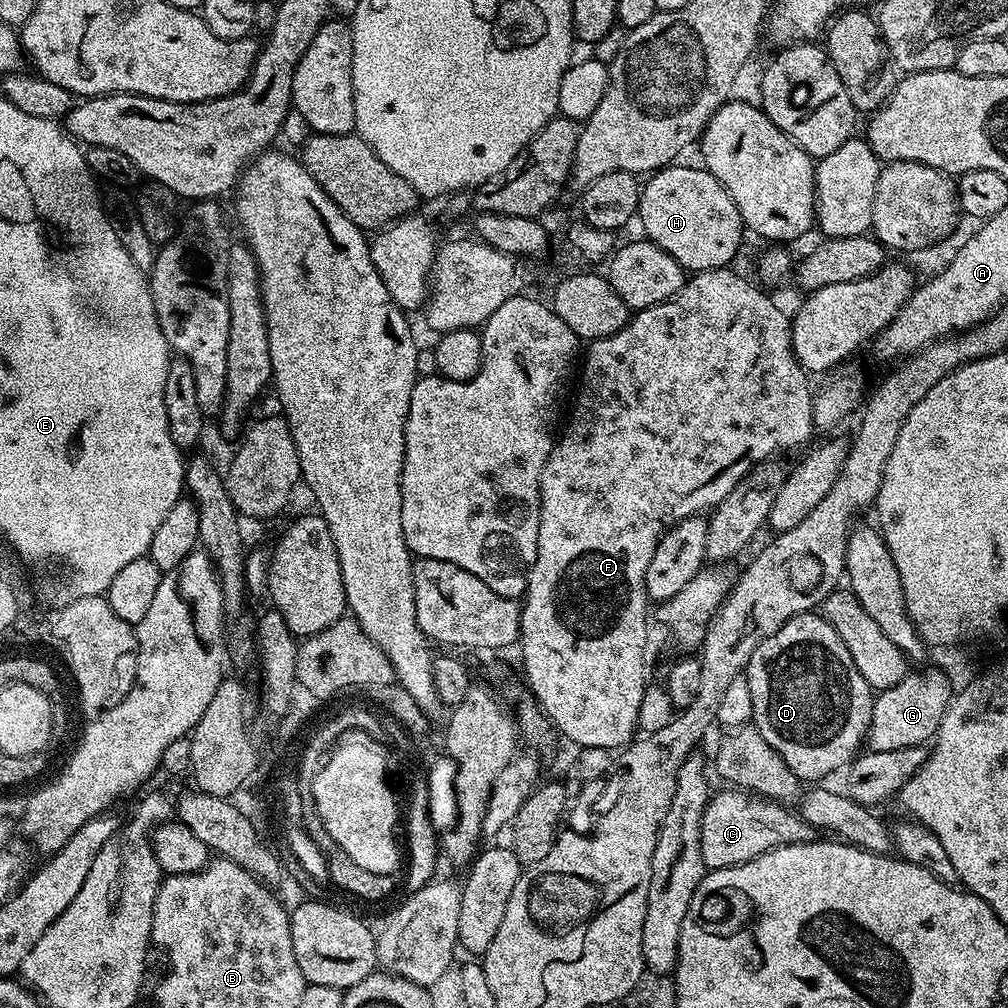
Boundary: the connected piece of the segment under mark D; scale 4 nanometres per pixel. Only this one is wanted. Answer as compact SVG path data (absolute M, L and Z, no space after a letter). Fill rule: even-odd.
M815 611L803 612L787 620L777 632L770 634L770 638L761 642L754 654L750 654L746 675L755 728L766 742L770 742L770 746L774 746L774 750L778 750L786 766L790 766L800 781L823 781L820 780L823 776L839 768L847 769L857 759L872 721L874 689L862 674L858 674L858 666L854 666L846 642L838 638L838 630L834 630L823 615Z

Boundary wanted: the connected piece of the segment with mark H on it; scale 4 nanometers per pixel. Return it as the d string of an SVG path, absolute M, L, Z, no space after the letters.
M676 162L671 166L653 172L643 181L640 190L638 224L644 227L643 235L657 244L670 258L674 258L689 273L705 272L715 268L729 267L740 248L740 239L746 236L744 220L740 217L734 198L703 167L683 168L683 163Z

